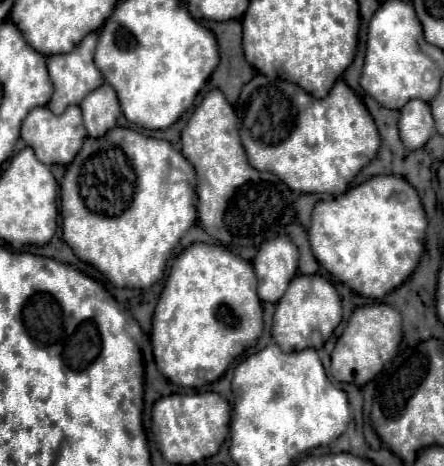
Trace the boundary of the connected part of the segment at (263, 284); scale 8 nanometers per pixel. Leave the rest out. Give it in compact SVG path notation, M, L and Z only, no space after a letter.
M283 234L259 246L253 268L257 274L257 292L263 302L279 302L297 272L297 258L297 246Z

